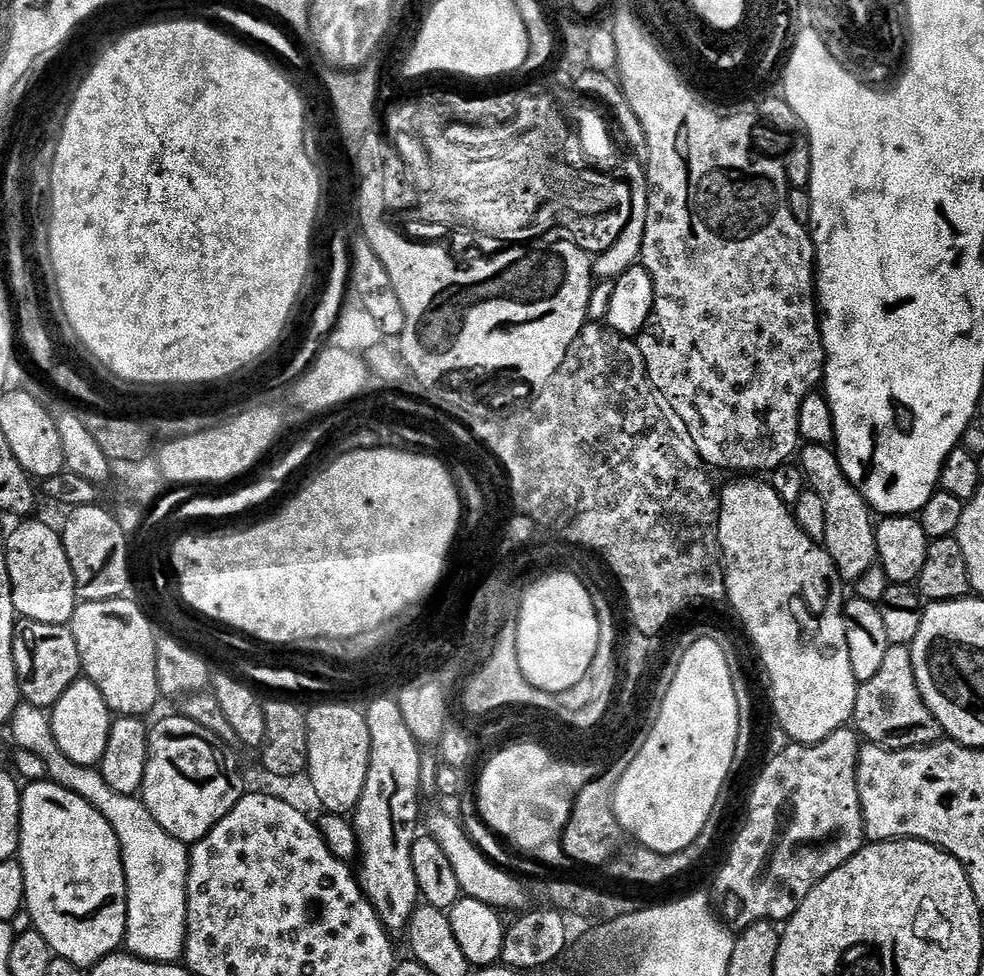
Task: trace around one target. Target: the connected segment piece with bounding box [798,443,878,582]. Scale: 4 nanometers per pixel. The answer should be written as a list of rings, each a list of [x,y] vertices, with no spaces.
[[[805,443],[799,449],[798,464],[804,471],[811,491],[816,492],[824,503],[826,530],[822,543],[836,563],[837,575],[843,581],[855,582],[870,571],[878,560],[873,513],[860,496],[860,491],[846,478],[840,460],[829,445]]]

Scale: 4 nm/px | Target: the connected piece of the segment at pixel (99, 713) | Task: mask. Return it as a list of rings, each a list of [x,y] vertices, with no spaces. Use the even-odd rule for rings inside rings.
[[[87,678],[75,680],[66,690],[66,694],[62,694],[62,698],[52,705],[50,719],[54,738],[62,754],[66,754],[70,762],[80,764],[83,768],[96,768],[106,754],[114,713],[109,710],[108,703],[102,698],[94,681]]]

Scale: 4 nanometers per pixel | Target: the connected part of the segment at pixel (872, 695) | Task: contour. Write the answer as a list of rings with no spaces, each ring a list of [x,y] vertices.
[[[889,647],[888,656],[882,662],[882,670],[857,687],[854,728],[868,744],[876,744],[893,752],[907,748],[927,748],[941,739],[941,726],[926,706],[916,685],[912,654],[907,647]]]

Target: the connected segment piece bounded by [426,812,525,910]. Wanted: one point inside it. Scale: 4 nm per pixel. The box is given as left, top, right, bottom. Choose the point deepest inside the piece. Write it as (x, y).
(480, 880)

